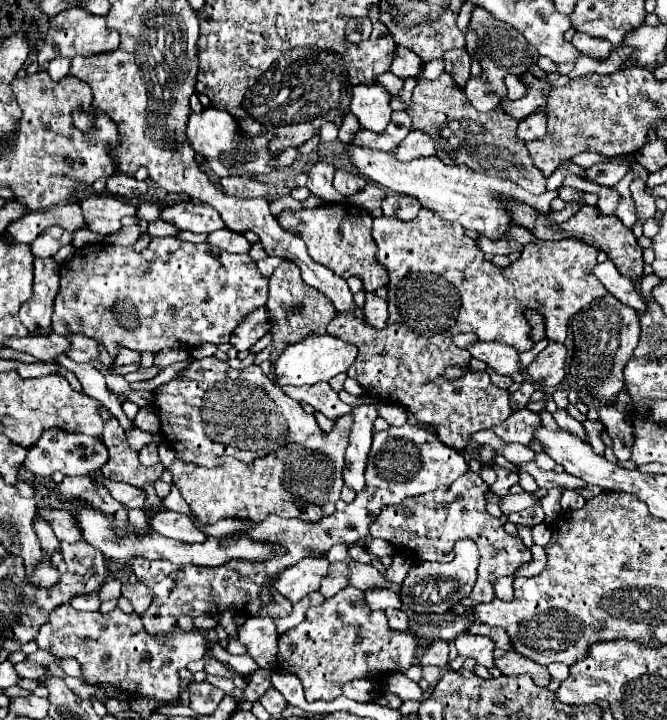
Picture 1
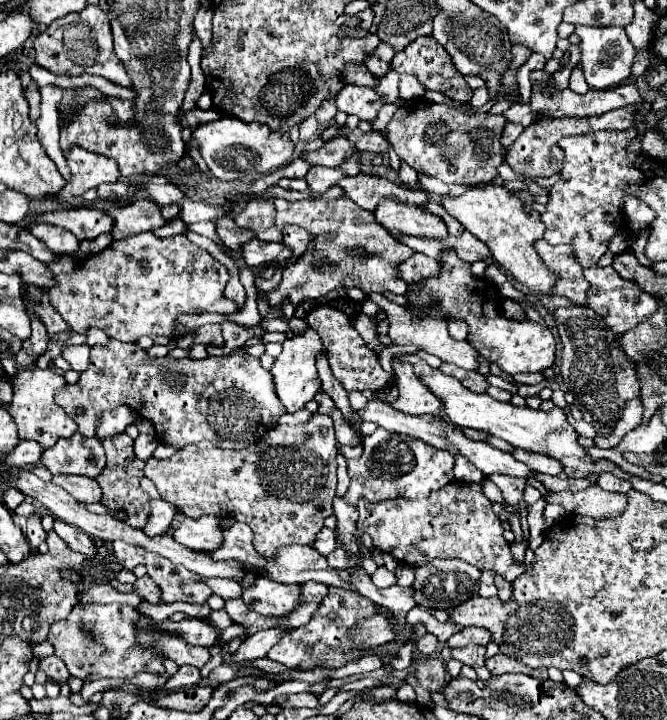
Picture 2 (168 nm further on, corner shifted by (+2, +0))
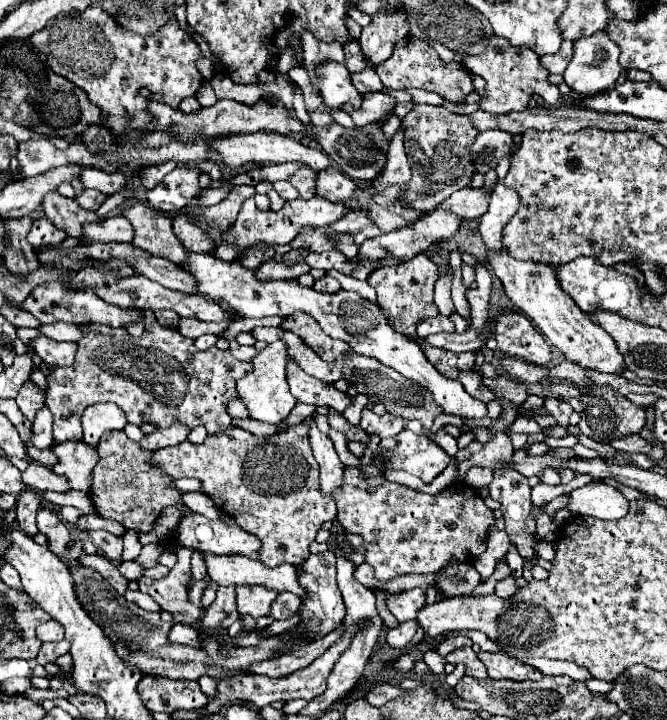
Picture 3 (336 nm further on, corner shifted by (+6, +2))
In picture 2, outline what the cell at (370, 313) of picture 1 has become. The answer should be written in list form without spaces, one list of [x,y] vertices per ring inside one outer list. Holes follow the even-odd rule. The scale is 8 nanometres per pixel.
[[[369,295],[369,299],[373,303],[379,305],[381,311],[385,311],[391,327],[389,327],[389,337],[393,339],[393,343],[399,343],[399,345],[417,345],[421,347],[423,351],[427,353],[433,353],[437,355],[439,359],[447,361],[447,363],[455,363],[463,369],[477,369],[477,349],[473,349],[471,343],[467,341],[455,341],[449,333],[447,333],[447,323],[443,319],[421,319],[421,317],[413,317],[411,311],[407,311],[405,307],[397,305],[397,303],[391,303],[387,301],[383,295]]]

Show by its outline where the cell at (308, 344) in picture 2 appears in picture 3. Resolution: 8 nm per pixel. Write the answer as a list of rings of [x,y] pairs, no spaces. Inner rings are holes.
[[[275,341],[275,343],[267,345],[263,351],[259,351],[259,355],[253,359],[253,373],[249,373],[249,377],[243,377],[237,383],[239,397],[247,405],[249,415],[253,419],[279,425],[289,415],[289,411],[297,405],[297,399],[289,393],[287,365],[289,365],[287,345],[283,341]]]

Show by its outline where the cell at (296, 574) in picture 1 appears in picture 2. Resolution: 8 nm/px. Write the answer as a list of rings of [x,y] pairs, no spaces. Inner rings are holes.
[[[257,577],[255,583],[243,589],[245,605],[261,615],[283,617],[299,605],[301,585],[283,585],[267,577]]]

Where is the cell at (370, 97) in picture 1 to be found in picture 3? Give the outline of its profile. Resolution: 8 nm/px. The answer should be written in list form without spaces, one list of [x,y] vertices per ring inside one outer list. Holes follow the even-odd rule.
[[[323,63],[317,67],[317,75],[321,77],[321,97],[325,107],[331,111],[341,111],[345,103],[353,105],[353,109],[361,109],[363,95],[351,83],[351,73],[345,65]]]

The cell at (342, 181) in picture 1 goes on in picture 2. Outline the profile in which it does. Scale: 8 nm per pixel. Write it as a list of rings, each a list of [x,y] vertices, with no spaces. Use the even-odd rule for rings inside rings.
[[[315,165],[307,171],[305,175],[305,181],[309,185],[311,191],[317,191],[317,193],[325,193],[329,191],[335,183],[339,183],[339,179],[343,177],[341,169],[329,169],[329,167],[321,167],[321,165]]]

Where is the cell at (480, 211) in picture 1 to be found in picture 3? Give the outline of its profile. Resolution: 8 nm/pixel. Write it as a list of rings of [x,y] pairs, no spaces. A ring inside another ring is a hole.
[[[503,247],[499,251],[487,249],[487,261],[493,267],[493,273],[501,279],[507,297],[513,305],[525,313],[533,325],[547,337],[549,345],[561,349],[567,361],[581,365],[583,369],[595,369],[599,373],[619,373],[623,367],[623,355],[617,351],[617,345],[609,333],[605,333],[599,325],[595,325],[577,305],[569,299],[557,281],[557,269],[549,263],[541,261],[521,261],[509,255]]]

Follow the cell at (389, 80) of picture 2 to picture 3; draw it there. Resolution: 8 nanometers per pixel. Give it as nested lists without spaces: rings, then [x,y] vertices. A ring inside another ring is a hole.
[[[373,67],[365,69],[365,73],[353,73],[353,85],[357,87],[359,93],[371,93],[371,91],[381,91],[381,79],[377,77],[377,71]]]

